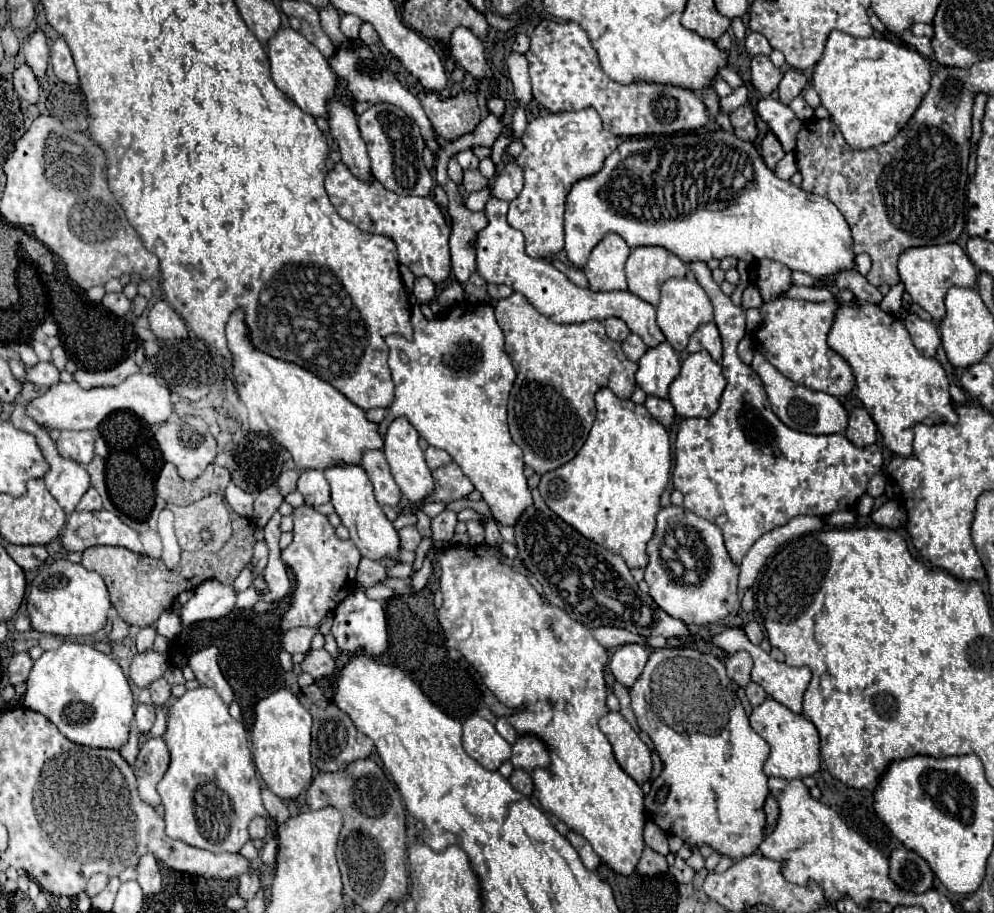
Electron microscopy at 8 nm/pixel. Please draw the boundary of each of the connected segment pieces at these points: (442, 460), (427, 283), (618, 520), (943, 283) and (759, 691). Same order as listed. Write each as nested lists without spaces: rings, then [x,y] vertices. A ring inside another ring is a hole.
[[[427,447],[425,451],[425,461],[427,461],[427,467],[429,469],[437,469],[437,467],[443,467],[443,465],[449,465],[451,463],[451,455],[443,449],[437,449],[437,447]]]
[[[417,277],[413,293],[421,303],[429,303],[435,297],[435,285],[429,277]]]
[[[601,387],[595,393],[595,407],[597,407],[595,421],[581,451],[563,467],[543,473],[539,481],[539,493],[541,497],[545,497],[547,507],[561,519],[565,519],[565,523],[581,531],[581,535],[619,553],[625,559],[627,567],[631,569],[645,567],[647,565],[645,545],[653,537],[655,515],[661,509],[659,497],[667,487],[671,473],[669,433],[657,419],[653,419],[647,413],[643,405],[637,405],[631,399],[623,401],[607,387]]]
[[[957,243],[931,245],[931,247],[913,247],[907,249],[899,259],[899,275],[905,283],[905,291],[919,303],[935,321],[945,317],[945,295],[949,287],[975,287],[977,271],[967,257],[967,253]]]
[[[749,683],[747,685],[747,689],[745,689],[745,693],[747,693],[747,699],[751,701],[751,705],[753,707],[757,707],[757,705],[761,705],[765,699],[767,699],[767,693],[765,693],[765,689],[761,687],[761,685],[757,685],[757,683]]]

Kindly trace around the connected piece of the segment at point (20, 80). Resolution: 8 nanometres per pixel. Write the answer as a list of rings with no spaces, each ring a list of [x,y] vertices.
[[[25,63],[15,69],[15,73],[13,73],[13,87],[15,87],[15,93],[23,101],[37,103],[37,99],[39,99],[39,83],[37,83],[33,71]]]

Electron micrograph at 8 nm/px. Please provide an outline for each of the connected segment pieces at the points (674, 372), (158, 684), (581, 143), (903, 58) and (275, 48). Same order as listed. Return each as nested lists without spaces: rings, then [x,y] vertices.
[[[663,341],[655,347],[649,347],[645,355],[637,361],[637,385],[647,393],[647,395],[657,395],[657,397],[667,397],[667,389],[671,381],[679,375],[681,361],[669,341]]]
[[[157,679],[151,687],[149,687],[149,691],[151,691],[151,697],[153,697],[153,703],[155,705],[165,705],[167,701],[169,701],[169,697],[171,697],[171,685],[165,681],[165,679]]]
[[[593,107],[581,111],[551,113],[551,119],[531,119],[527,135],[521,139],[523,151],[515,163],[523,169],[525,185],[515,201],[509,203],[507,221],[525,235],[525,251],[531,257],[553,257],[563,249],[565,199],[573,183],[601,171],[603,161],[617,149],[619,141],[605,131]]]
[[[833,31],[827,39],[823,59],[813,69],[813,87],[821,97],[821,105],[829,111],[831,119],[843,133],[845,141],[859,151],[883,145],[891,141],[911,119],[925,93],[929,91],[931,81],[931,63],[927,57],[917,53],[913,47],[897,45],[885,37],[853,37],[841,31]]]
[[[281,29],[275,37],[269,39],[269,61],[271,61],[271,75],[273,83],[293,99],[305,113],[313,117],[327,117],[327,101],[337,95],[339,77],[333,73],[329,61],[313,47],[299,31]]]

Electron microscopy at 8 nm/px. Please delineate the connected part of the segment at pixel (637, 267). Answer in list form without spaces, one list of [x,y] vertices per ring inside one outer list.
[[[637,247],[629,255],[625,271],[629,291],[657,305],[661,285],[671,277],[683,279],[687,275],[687,265],[665,247]]]

